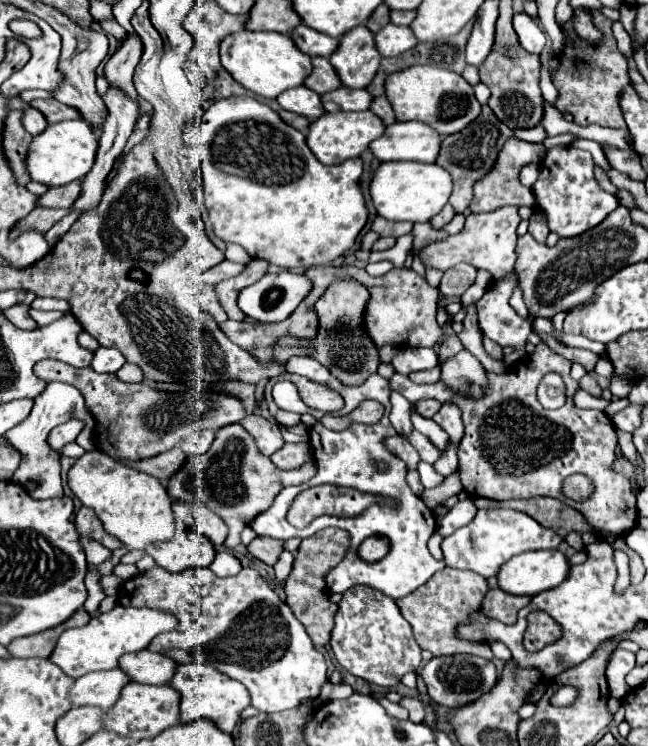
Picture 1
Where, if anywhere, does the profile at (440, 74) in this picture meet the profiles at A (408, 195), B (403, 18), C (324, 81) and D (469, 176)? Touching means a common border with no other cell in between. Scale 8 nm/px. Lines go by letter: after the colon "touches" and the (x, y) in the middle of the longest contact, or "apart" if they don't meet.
A: apart
B: apart
C: apart
D: touches (467, 125)

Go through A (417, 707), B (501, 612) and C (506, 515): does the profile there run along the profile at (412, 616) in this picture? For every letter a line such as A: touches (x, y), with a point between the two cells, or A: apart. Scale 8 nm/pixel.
A: apart
B: touches (483, 599)
C: touches (467, 570)

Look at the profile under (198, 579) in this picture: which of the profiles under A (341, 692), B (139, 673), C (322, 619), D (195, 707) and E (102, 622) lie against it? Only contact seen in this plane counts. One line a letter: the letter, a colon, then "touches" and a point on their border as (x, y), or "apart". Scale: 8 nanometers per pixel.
A: touches (321, 688)
B: touches (163, 654)
C: touches (302, 625)
D: touches (222, 673)
E: touches (167, 612)

